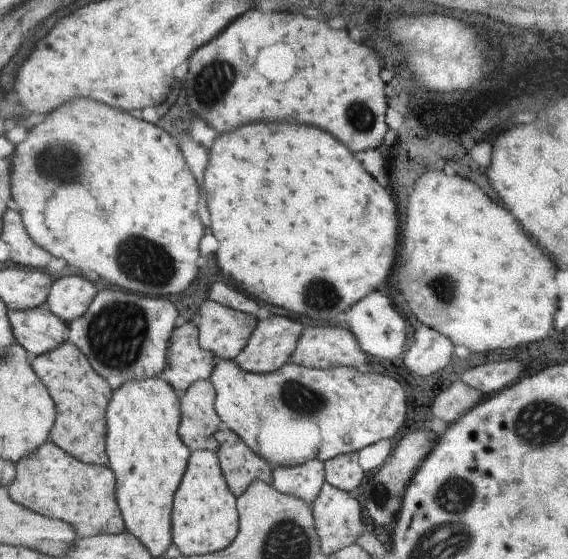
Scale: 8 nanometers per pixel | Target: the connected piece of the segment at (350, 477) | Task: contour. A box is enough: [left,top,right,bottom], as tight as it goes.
[324,453,365,494]

